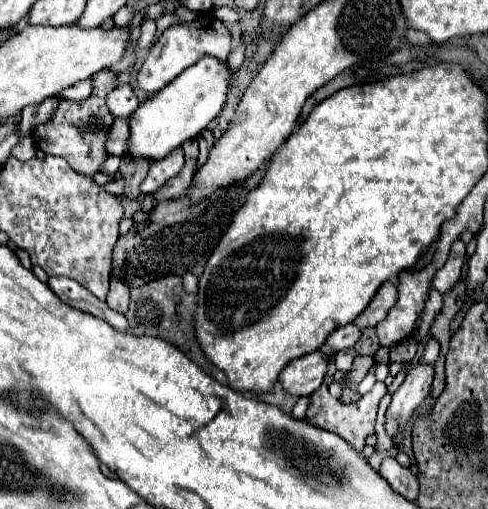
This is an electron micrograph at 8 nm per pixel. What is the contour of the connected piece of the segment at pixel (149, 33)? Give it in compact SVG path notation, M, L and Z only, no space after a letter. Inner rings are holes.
M145 20L143 26L141 26L141 36L139 36L139 40L137 40L135 52L141 52L141 50L151 48L153 38L155 38L155 20Z

